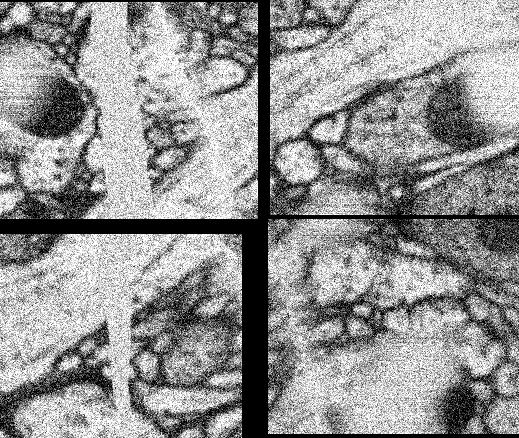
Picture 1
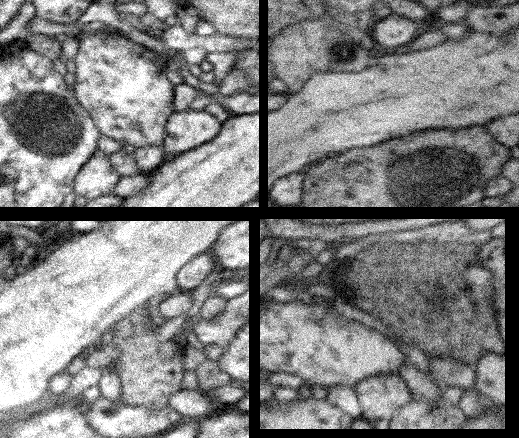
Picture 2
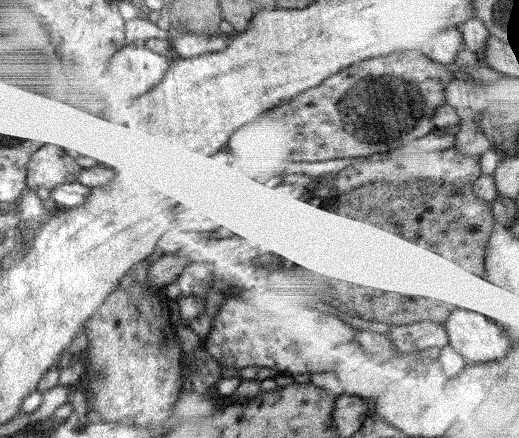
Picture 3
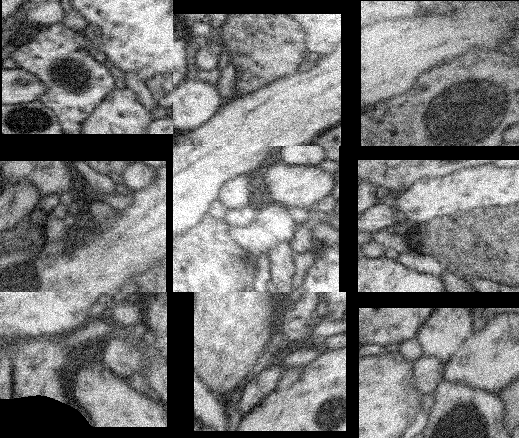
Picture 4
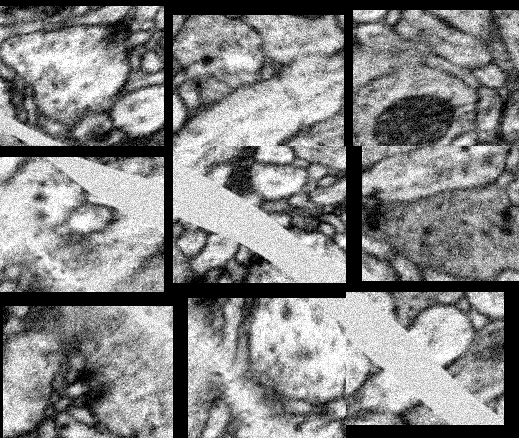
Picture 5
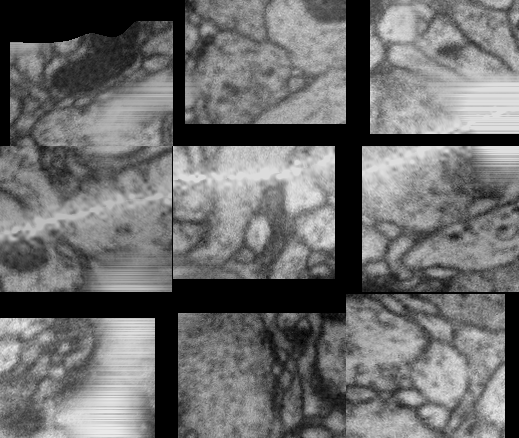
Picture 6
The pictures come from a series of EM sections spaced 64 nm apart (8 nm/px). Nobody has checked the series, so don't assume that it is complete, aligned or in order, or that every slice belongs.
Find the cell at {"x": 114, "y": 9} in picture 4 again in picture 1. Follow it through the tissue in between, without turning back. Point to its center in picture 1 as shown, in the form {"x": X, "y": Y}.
{"x": 160, "y": 68}

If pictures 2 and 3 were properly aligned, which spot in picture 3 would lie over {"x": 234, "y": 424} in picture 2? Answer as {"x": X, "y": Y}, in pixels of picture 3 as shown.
{"x": 227, "y": 416}

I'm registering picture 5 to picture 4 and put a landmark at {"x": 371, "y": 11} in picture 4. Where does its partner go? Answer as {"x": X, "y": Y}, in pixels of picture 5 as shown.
{"x": 300, "y": 39}

